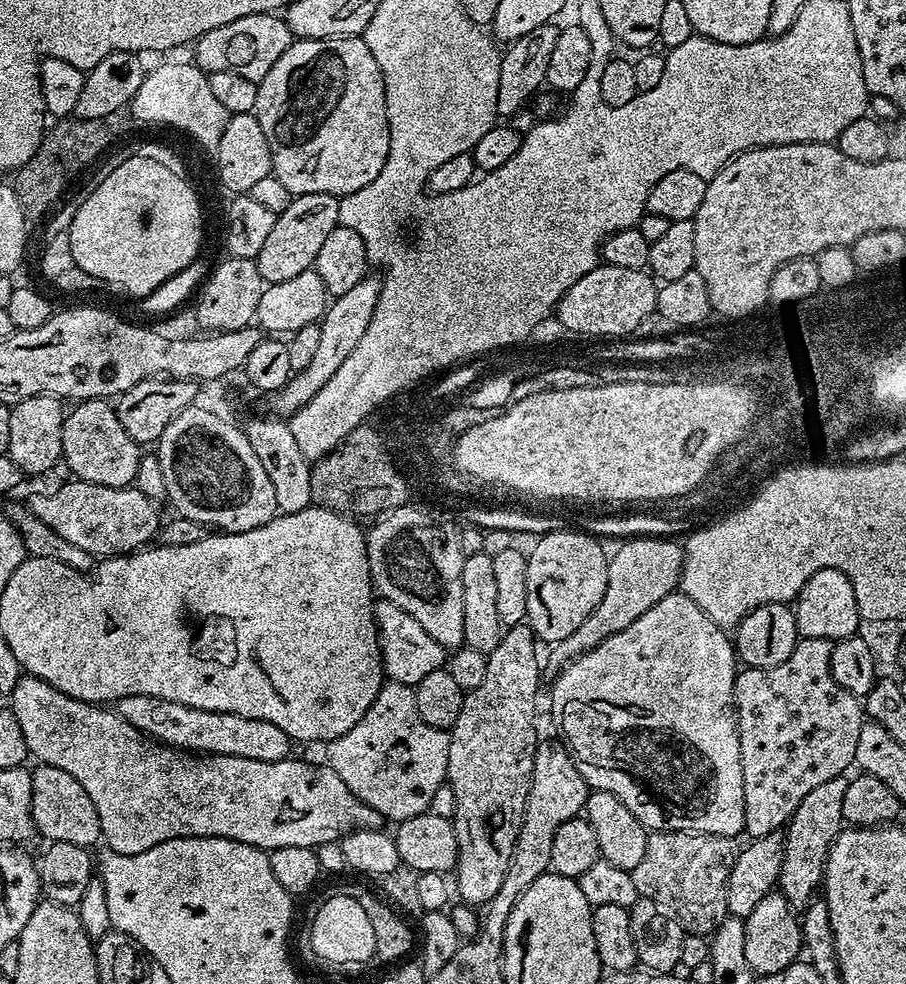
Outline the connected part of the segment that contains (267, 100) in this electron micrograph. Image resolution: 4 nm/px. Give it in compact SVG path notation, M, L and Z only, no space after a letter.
M339 36L329 40L301 40L293 39L291 46L270 66L266 78L258 82L258 102L255 113L258 123L262 125L262 130L266 134L266 143L270 145L270 158L272 159L272 175L290 190L293 196L302 194L330 194L331 196L349 196L354 194L354 190L362 190L362 186L370 186L378 174L382 174L382 166L386 166L386 154L390 154L390 126L386 118L386 86L384 85L384 75L374 58L370 54L368 43L358 36Z

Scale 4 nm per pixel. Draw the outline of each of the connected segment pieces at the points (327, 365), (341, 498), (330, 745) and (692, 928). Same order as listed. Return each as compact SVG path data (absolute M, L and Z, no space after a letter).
M375 275L365 276L362 282L358 282L358 286L346 290L346 294L335 297L329 303L328 311L319 321L322 338L310 366L306 366L306 370L295 373L284 386L271 393L270 400L272 400L273 408L271 411L277 417L291 418L299 408L306 406L310 398L314 398L314 394L318 394L318 390L322 390L322 386L326 386L326 382L334 378L338 366L342 366L342 362L350 358L350 350L354 350L354 346L362 342L362 334L366 334L366 326L370 326L370 318L374 318L374 310L378 306L380 297L381 277Z
M360 428L348 442L348 446L330 458L323 458L312 464L310 490L315 507L330 509L352 518L375 519L387 511L409 503L412 490L406 488L402 478L392 468L384 454L382 440L368 428Z
M385 682L380 693L374 698L370 710L346 734L327 741L328 767L334 769L338 778L350 786L350 790L365 804L371 804L377 812L388 816L392 822L409 820L418 814L429 811L434 793L438 786L445 784L448 778L450 762L450 735L445 729L430 726L418 714L418 702L415 691L409 685Z
M649 831L646 854L631 870L641 899L658 902L676 917L687 935L711 935L728 913L726 882L736 861L737 841L705 832Z

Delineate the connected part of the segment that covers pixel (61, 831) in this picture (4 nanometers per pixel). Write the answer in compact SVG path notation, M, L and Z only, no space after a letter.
M40 764L31 769L32 774L32 821L36 824L36 832L45 836L48 842L74 842L74 846L82 846L91 849L95 840L101 839L100 823L98 822L98 810L94 810L94 802L90 802L90 794L66 770L60 770L58 766Z

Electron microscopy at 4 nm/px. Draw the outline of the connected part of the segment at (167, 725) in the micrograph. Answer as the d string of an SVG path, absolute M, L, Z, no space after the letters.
M127 696L118 701L120 717L147 734L151 739L174 748L191 750L196 754L241 756L262 762L289 759L293 741L278 730L274 722L242 718L233 712L211 712L191 708L185 704L163 700L158 696Z

